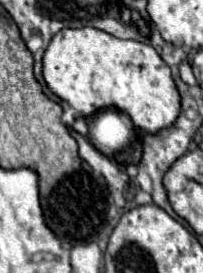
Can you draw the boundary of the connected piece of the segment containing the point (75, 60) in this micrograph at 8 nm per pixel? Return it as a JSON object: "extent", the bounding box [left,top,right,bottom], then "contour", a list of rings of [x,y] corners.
{"extent":[43,27,181,135],"contour":[[[95,27],[61,29],[43,55],[43,77],[49,89],[81,115],[115,107],[127,113],[137,129],[149,135],[173,127],[181,113],[181,97],[169,65],[151,45],[117,39]]]}

